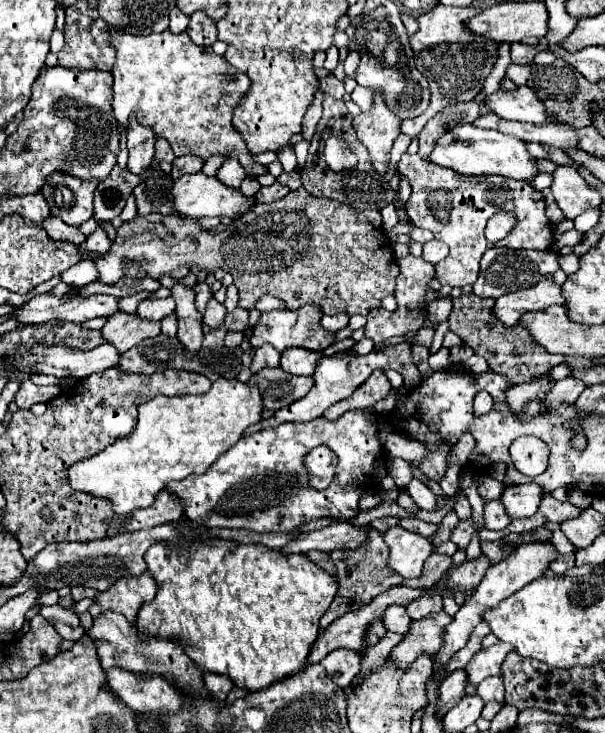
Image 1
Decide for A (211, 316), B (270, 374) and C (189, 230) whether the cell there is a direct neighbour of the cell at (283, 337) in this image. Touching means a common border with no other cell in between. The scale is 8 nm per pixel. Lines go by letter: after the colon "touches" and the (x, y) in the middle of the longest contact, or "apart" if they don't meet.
A: apart
B: apart
C: touches (306, 305)

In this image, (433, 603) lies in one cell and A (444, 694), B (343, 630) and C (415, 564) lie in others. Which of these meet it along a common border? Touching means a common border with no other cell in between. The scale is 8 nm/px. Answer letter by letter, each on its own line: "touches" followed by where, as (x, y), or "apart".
A: apart
B: touches (414, 598)
C: apart

